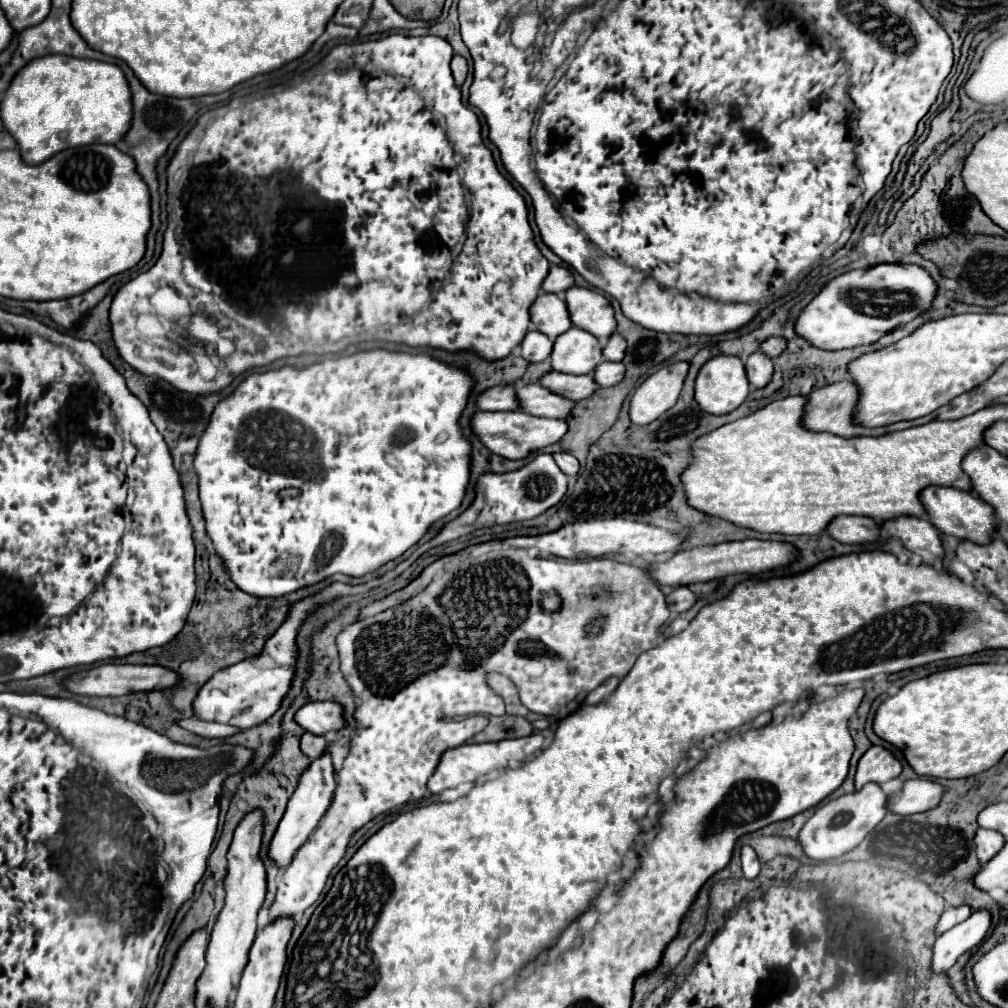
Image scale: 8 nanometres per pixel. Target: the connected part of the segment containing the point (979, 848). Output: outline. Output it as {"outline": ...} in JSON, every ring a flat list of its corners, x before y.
{"outline":[[978,828,976,836,974,836,978,860,980,862,988,862,992,856,996,856,1000,852,1000,848,1004,846,1004,842,1006,842,1006,838,1000,836,1000,832]]}

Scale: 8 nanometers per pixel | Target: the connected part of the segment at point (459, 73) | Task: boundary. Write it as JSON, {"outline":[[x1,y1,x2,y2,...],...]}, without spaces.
{"outline":[[454,54,454,58,452,58,452,74,454,74,454,80,456,80,458,86,462,86,464,78,466,78,466,72,468,72,466,58,460,56,460,54]]}

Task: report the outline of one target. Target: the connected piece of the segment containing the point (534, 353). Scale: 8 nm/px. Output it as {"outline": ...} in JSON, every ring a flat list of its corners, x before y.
{"outline":[[536,330,528,332,520,344,520,356,528,362,542,362,550,356,552,352,552,340]]}

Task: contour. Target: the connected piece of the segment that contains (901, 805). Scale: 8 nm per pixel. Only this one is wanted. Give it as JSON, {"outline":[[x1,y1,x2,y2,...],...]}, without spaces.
{"outline":[[926,778,906,780,898,792,888,796,886,808,892,814,900,814,900,816,918,814,928,808,934,808,940,802,940,792,944,792,944,788,940,788,940,784,930,782]]}

